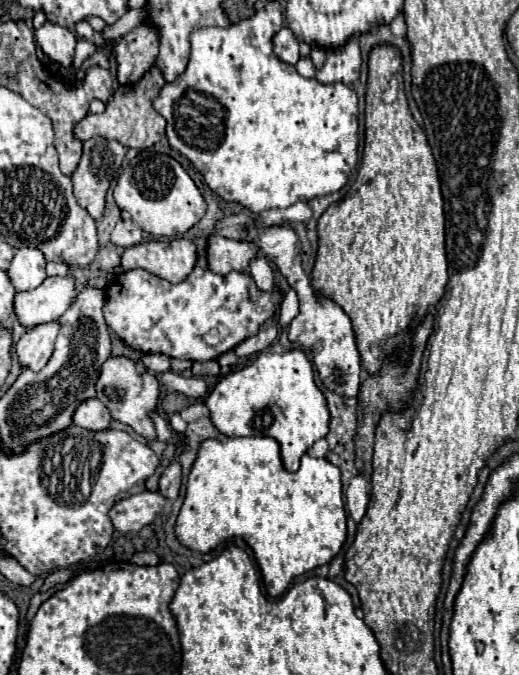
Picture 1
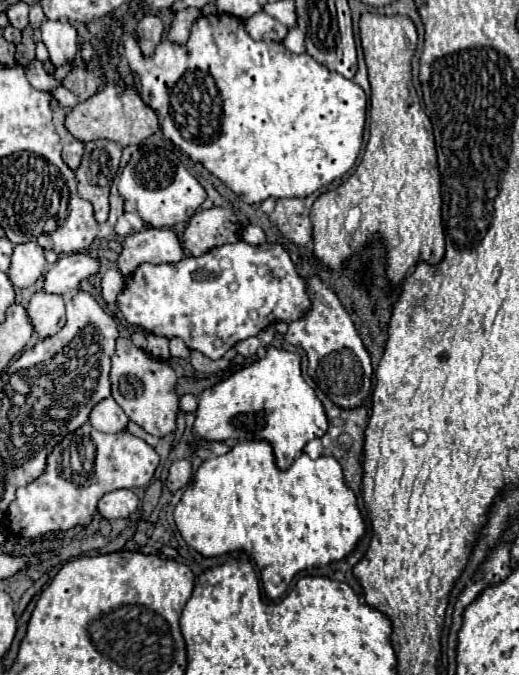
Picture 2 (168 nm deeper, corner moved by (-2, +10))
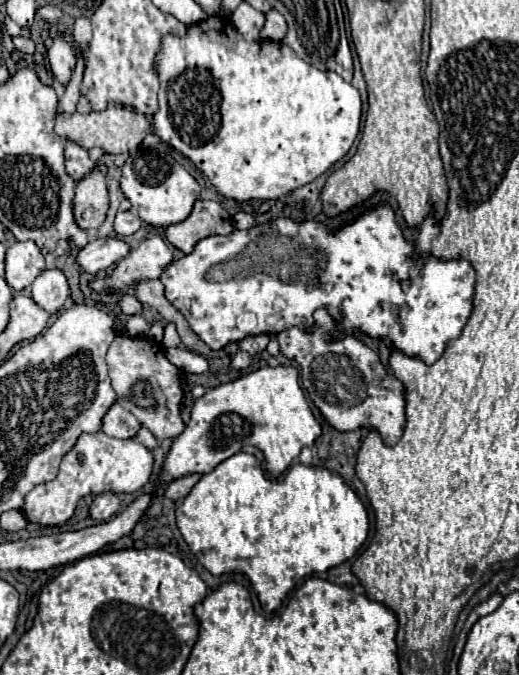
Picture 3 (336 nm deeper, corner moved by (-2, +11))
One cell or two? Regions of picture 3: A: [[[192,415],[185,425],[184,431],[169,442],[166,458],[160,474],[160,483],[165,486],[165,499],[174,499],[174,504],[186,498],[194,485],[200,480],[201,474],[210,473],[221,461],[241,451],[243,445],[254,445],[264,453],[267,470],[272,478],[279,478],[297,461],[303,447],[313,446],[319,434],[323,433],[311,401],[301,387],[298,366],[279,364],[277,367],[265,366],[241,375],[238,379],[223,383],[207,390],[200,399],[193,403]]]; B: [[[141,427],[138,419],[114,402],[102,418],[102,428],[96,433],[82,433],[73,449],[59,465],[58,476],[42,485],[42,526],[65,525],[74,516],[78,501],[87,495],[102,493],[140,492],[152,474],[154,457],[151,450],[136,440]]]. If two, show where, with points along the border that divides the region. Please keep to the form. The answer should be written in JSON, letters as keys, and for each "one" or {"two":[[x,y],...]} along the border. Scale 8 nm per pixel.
{"A":{"two":[[200,474],[198,472],[191,472],[178,476],[170,480],[165,486]]},"B":{"two":[[101,429],[109,436],[116,436],[122,439],[135,438]]}}

